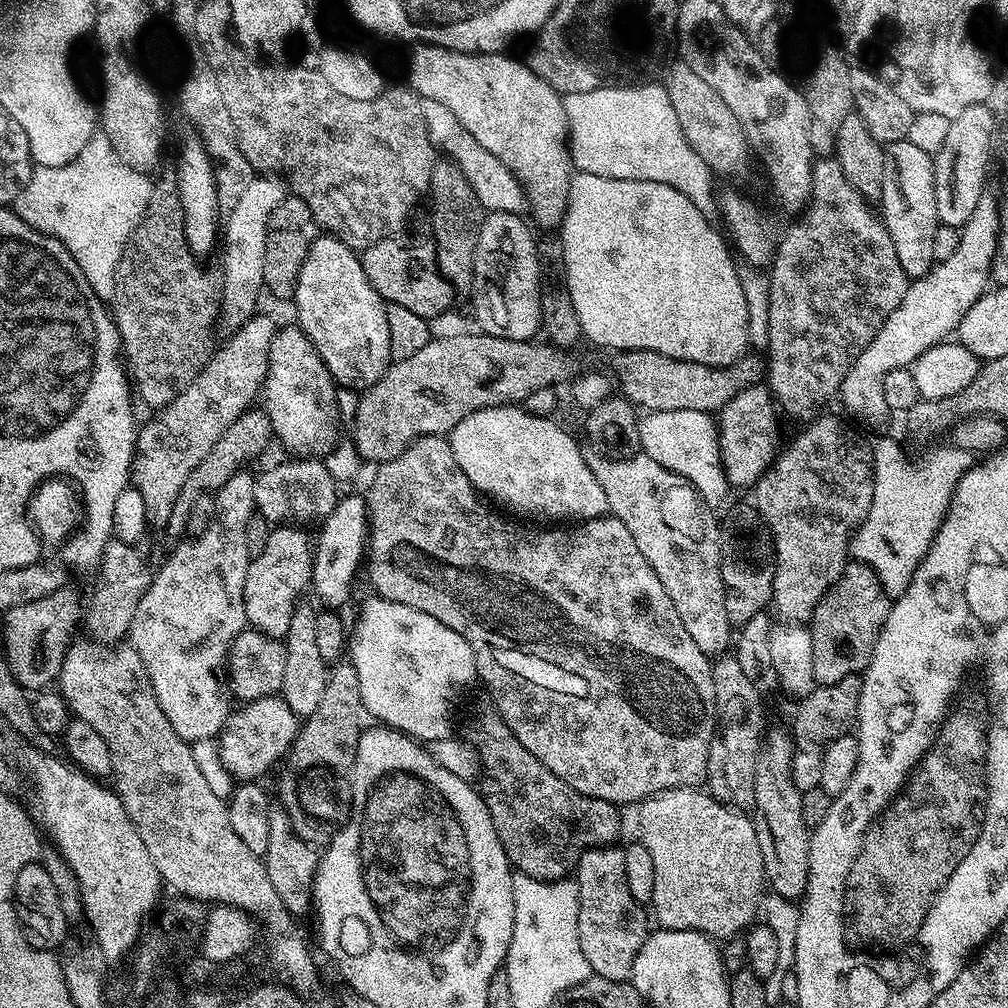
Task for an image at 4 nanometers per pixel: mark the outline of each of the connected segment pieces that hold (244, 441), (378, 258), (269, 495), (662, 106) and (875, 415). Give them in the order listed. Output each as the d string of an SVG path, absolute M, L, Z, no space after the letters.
M249 410L240 415L240 417L230 426L226 426L226 434L214 442L214 447L210 449L210 454L190 470L190 478L182 482L182 490L174 502L174 510L168 519L166 535L172 539L172 542L179 541L185 535L188 526L188 515L190 506L194 506L195 499L199 496L207 496L219 492L230 478L234 478L236 472L245 467L247 460L256 460L268 448L268 443L273 443L272 427L268 421L267 414L262 410Z
M385 238L377 244L367 245L360 256L360 265L374 290L388 304L406 306L429 322L435 316L448 312L458 293L450 281L438 270L436 265L436 246L431 239L425 238L421 244L407 244L397 238Z
M288 458L285 464L276 464L264 473L259 473L254 482L255 511L265 516L272 526L308 526L311 520L323 522L331 514L338 499L338 481L328 472L323 459L320 458Z
M653 82L638 85L634 88L598 88L586 93L570 93L564 96L564 109L568 119L568 151L572 154L572 166L577 173L598 174L602 178L614 178L615 180L645 180L646 182L662 182L666 186L674 186L674 190L682 190L705 214L715 213L718 208L718 192L712 185L714 173L708 163L702 159L686 140L686 134L682 134L682 126L678 122L678 114L674 114L674 106L668 97L667 87L663 83Z
M986 194L978 206L974 206L974 214L970 214L960 229L958 250L954 250L950 258L933 264L926 275L909 283L906 294L902 294L902 302L898 302L878 334L874 334L874 342L870 342L870 346L858 354L845 374L838 399L844 403L845 410L849 412L847 415L853 421L861 420L868 428L880 428L887 422L890 409L886 406L884 389L886 374L895 368L915 365L915 360L923 352L930 351L935 344L943 345L959 329L966 310L970 310L970 306L974 306L974 302L978 302L978 298L989 287L999 237L998 200L995 195Z

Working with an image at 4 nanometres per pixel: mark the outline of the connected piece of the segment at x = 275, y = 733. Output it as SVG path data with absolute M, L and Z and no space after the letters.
M281 695L263 696L247 701L240 709L231 711L225 720L216 745L223 768L233 779L252 782L261 779L277 761L291 751L299 732L300 718Z

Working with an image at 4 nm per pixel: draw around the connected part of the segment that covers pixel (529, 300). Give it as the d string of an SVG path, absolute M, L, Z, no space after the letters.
M515 211L511 212L488 212L484 220L480 223L480 233L478 234L478 242L476 243L476 261L472 267L472 275L474 277L474 293L472 304L476 307L476 320L480 323L479 331L486 336L497 336L498 338L510 338L511 340L531 340L537 333L541 331L540 323L540 255L536 253L537 237L532 237L532 232L516 217Z

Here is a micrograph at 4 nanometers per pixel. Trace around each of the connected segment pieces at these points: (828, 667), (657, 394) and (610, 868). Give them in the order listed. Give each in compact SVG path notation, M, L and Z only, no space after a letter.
M850 562L844 573L818 602L810 621L814 648L814 678L817 685L863 673L874 654L878 634L892 609L892 600L868 564Z
M635 348L633 352L620 350L613 355L616 357L612 360L611 375L624 399L645 413L696 410L716 414L730 402L730 398L734 398L734 394L759 385L765 379L765 361L752 355L756 354L745 354L725 368L715 368L670 358L645 348Z
M620 846L587 848L575 866L574 879L578 886L578 942L582 946L582 954L586 954L586 962L597 976L607 980L627 981L632 974L634 958L638 958L638 950L642 950L648 937L650 916L645 905L640 904L634 898L634 894L630 894L630 886L626 886L624 848Z

